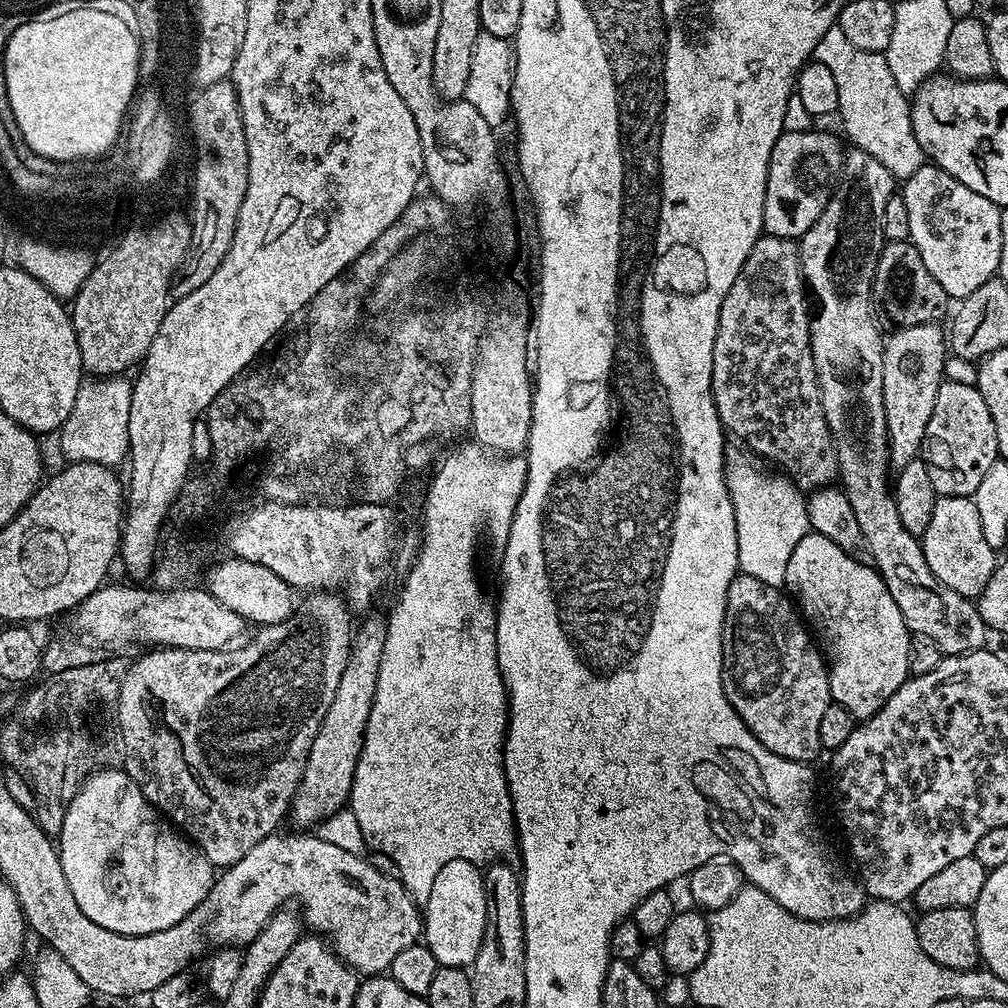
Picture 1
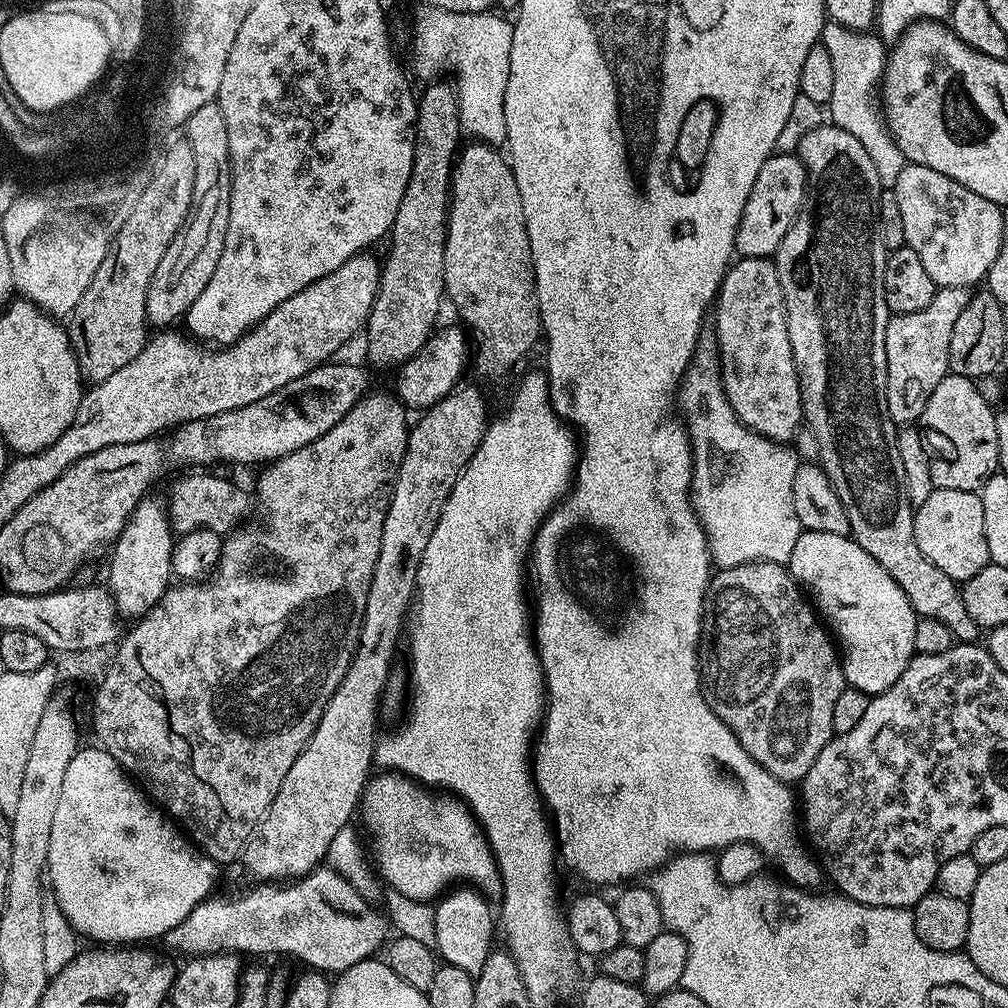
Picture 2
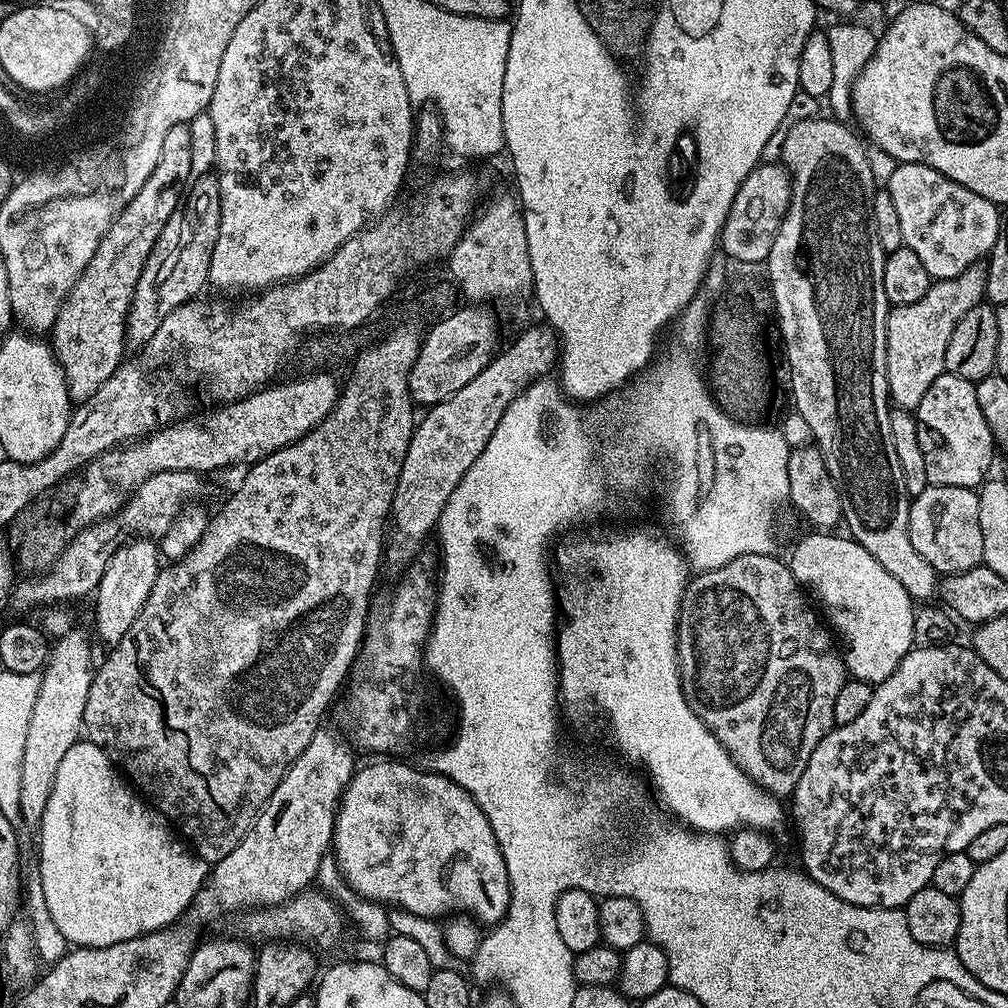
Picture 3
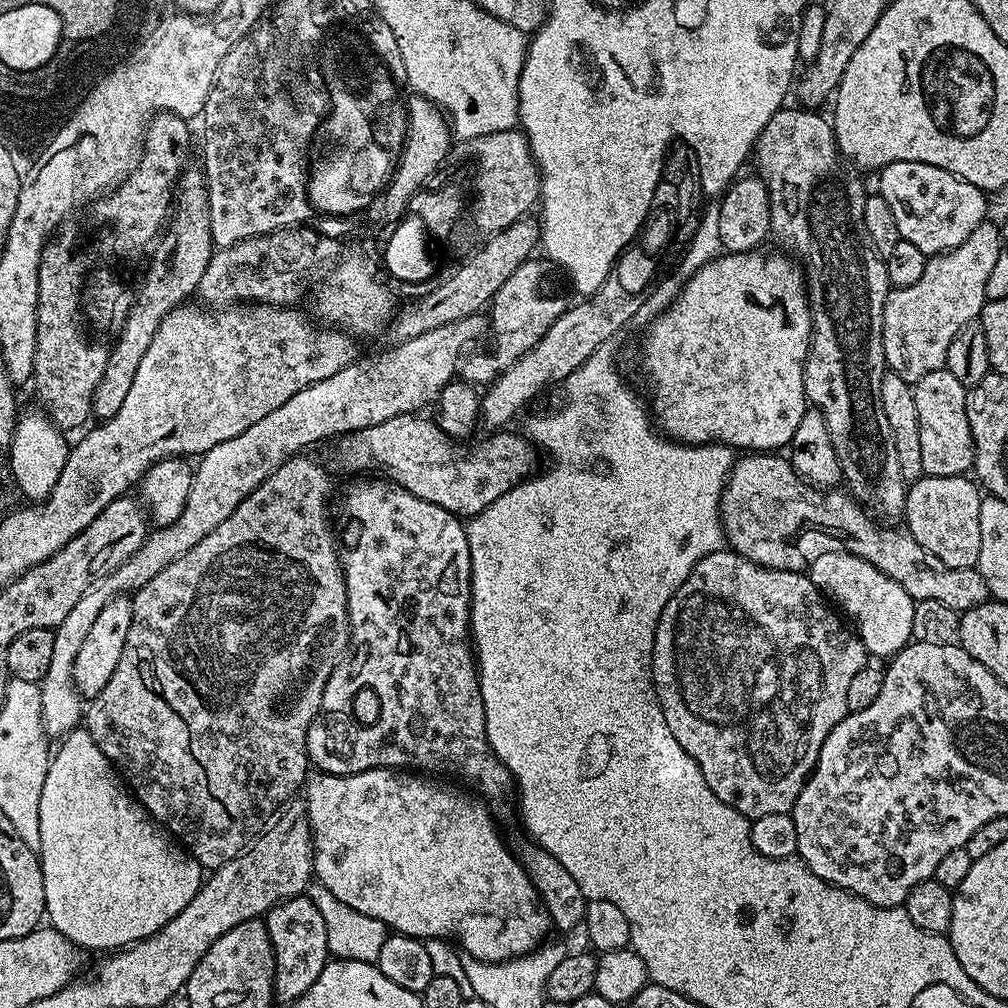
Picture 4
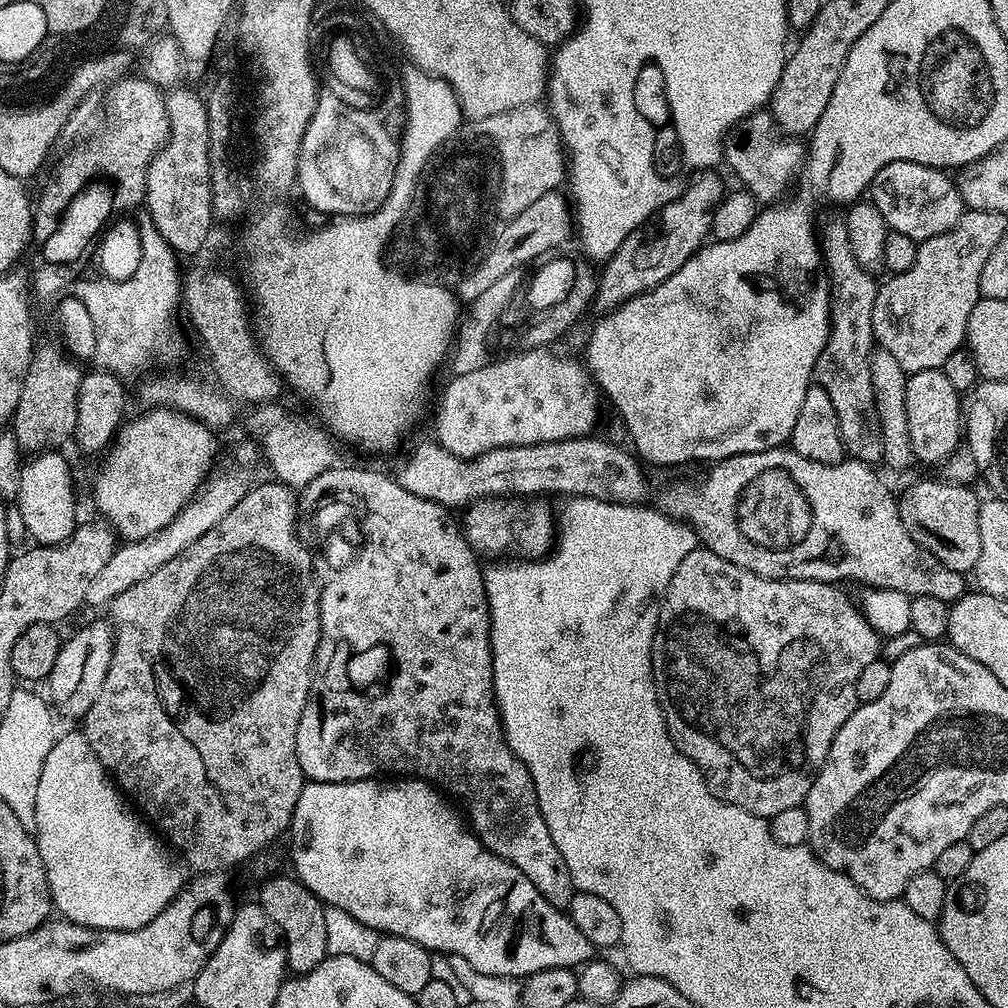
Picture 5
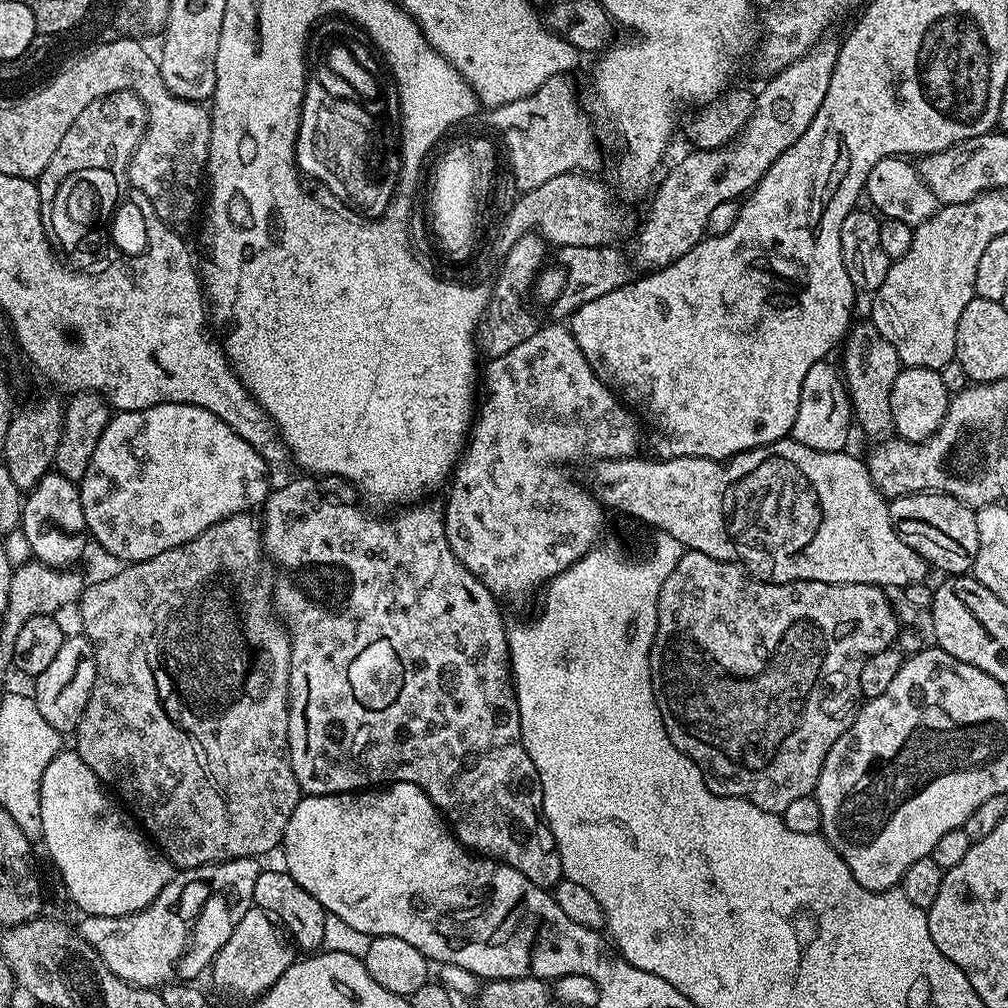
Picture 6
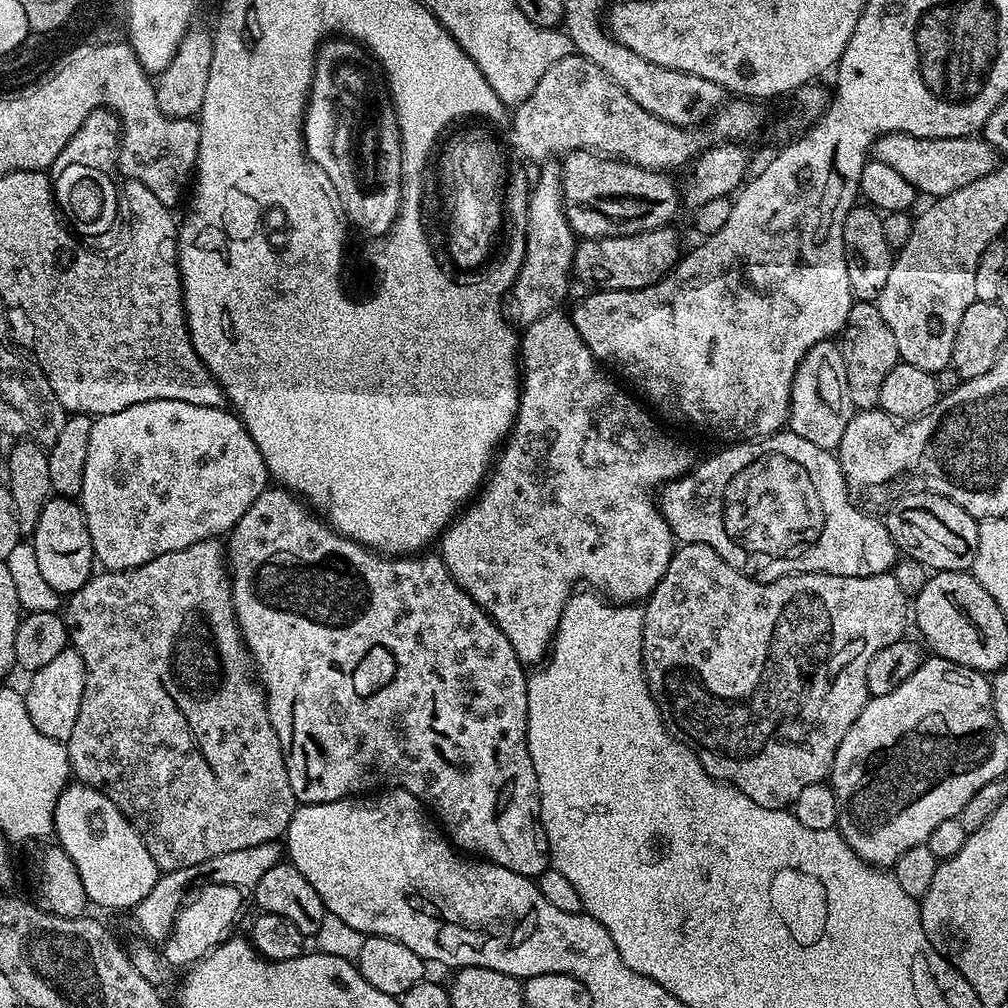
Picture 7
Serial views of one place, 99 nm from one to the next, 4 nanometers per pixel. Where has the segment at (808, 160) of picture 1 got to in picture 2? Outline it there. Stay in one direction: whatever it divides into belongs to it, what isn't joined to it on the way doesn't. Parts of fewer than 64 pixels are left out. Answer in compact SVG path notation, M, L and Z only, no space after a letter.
M780 155L769 156L762 170L758 170L754 190L746 200L744 214L740 219L740 229L736 235L736 252L741 257L771 257L782 238L786 238L794 222L802 215L802 209L805 207L804 194L808 188L808 176L810 177L809 169L799 155Z

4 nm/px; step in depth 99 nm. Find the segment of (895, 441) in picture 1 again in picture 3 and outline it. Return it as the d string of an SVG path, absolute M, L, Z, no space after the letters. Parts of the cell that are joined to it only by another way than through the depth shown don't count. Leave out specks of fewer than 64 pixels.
M971 266L948 280L933 282L930 290L906 306L889 311L886 326L886 378L891 401L905 410L914 410L922 402L922 394L930 390L934 378L944 373L946 346L963 315L985 299L985 269Z

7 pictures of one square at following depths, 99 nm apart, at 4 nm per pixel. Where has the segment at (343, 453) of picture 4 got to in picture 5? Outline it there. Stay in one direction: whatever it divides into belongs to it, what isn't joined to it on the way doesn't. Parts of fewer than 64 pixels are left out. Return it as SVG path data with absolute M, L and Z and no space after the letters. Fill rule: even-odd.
M269 402L255 405L251 409L253 436L251 439L258 445L262 456L268 459L268 468L276 475L273 477L279 483L286 484L293 490L299 490L305 488L310 482L314 482L314 478L318 478L318 474L326 474L326 470L337 467L336 447L338 447L338 444L323 427L317 426L315 428L314 425L307 424L306 421L299 420L296 416L291 416L286 409L279 408L278 405L279 403ZM593 434L530 446L502 446L470 460L450 454L450 450L443 448L435 439L429 438L413 446L412 453L404 460L404 465L394 472L394 478L403 488L410 490L410 494L418 494L418 498L438 502L449 510L464 510L478 500L489 498L534 498L538 492L557 492L560 498L589 496L615 504L641 503L645 499L643 496L648 492L648 480L640 469L641 461L627 447L619 448L608 440L599 440L598 437L599 435Z

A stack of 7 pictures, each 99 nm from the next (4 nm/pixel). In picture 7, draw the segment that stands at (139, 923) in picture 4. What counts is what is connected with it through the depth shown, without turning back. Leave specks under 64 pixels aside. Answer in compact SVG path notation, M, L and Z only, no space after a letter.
M72 782L62 790L54 810L54 840L73 860L89 901L100 908L135 909L136 904L142 902L150 890L154 890L156 881L162 875L154 858L150 858L150 850L146 850L146 842L142 842L136 827L120 813L114 802L110 802L110 798L106 798L106 794L88 784Z

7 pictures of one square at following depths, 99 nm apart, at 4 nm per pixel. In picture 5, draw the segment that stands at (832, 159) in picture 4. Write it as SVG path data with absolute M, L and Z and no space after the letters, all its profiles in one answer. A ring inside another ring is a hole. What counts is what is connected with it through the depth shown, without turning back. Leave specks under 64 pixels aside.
M761 110L753 112L752 115L744 117L735 131L727 137L724 146L723 163L732 167L733 174L744 183L741 185L751 192L752 197L761 205L775 204L787 193L784 191L788 187L791 189L797 183L800 173L804 170L806 148L803 143L800 143L799 139L793 138L777 128L775 120L772 119L771 111ZM843 219L828 220L825 224L823 221L818 239L830 289L832 325L826 338L826 346L822 354L818 354L814 380L822 390L826 390L826 394L830 394L834 414L838 414L838 430L845 453L853 460L876 466L884 458L882 426L878 422L874 388L870 378L870 358L876 344L874 298L878 280L858 262L852 249L847 223Z

